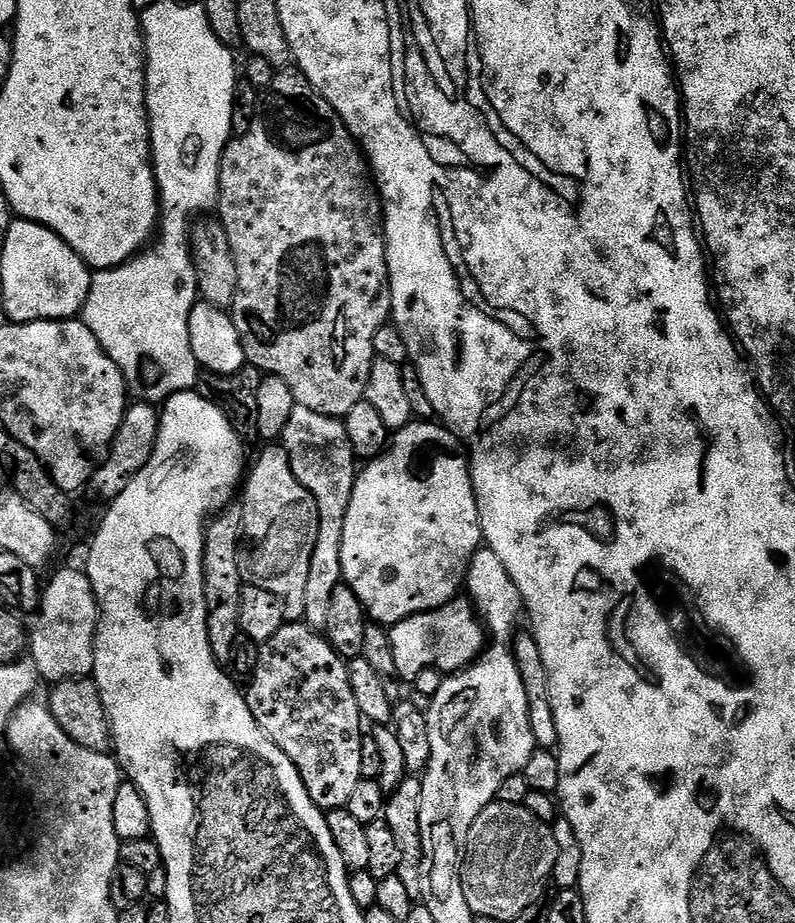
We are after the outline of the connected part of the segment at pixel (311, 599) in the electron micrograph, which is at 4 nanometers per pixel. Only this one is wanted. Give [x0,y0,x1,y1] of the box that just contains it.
[282,404,358,630]

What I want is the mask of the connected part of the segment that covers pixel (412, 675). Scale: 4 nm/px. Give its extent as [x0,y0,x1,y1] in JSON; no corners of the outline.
[389,599,486,682]

